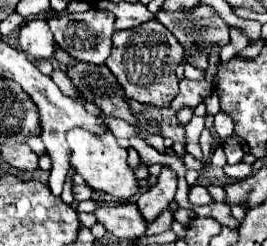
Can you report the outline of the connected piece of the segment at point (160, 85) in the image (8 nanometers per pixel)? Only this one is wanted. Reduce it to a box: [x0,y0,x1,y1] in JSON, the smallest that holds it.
[105,19,183,107]

